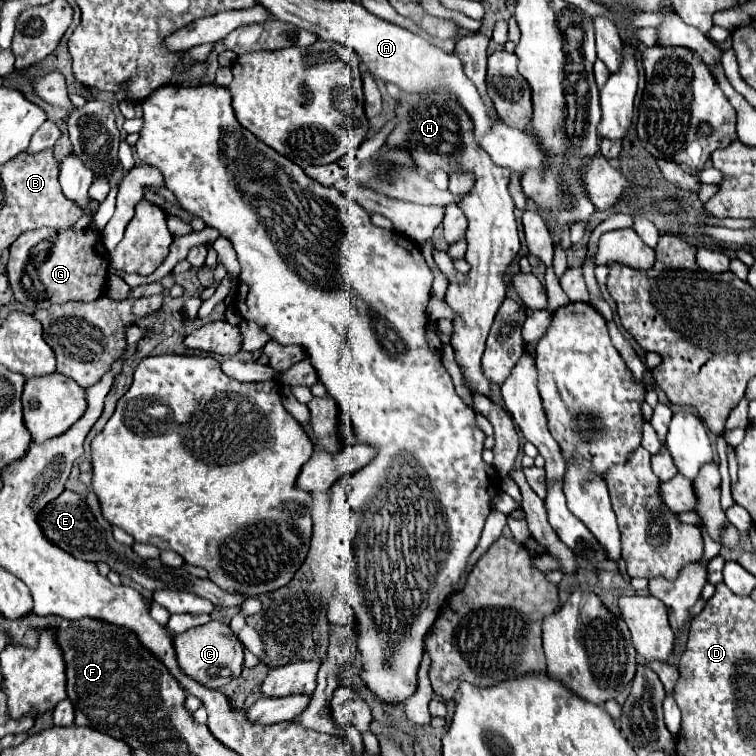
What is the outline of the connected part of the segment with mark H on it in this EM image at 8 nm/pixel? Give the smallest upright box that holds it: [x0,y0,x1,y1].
[385,93,521,395]

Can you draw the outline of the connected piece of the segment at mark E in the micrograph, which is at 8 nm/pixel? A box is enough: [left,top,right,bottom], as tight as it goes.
[37,489,245,607]

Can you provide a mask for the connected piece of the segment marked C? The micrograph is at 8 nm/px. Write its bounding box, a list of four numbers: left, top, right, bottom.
[173,621,243,689]

